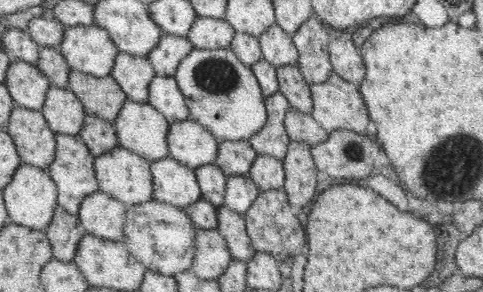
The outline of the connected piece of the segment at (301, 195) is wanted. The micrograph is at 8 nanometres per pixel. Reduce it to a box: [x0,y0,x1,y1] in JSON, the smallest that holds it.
[283,141,317,207]

